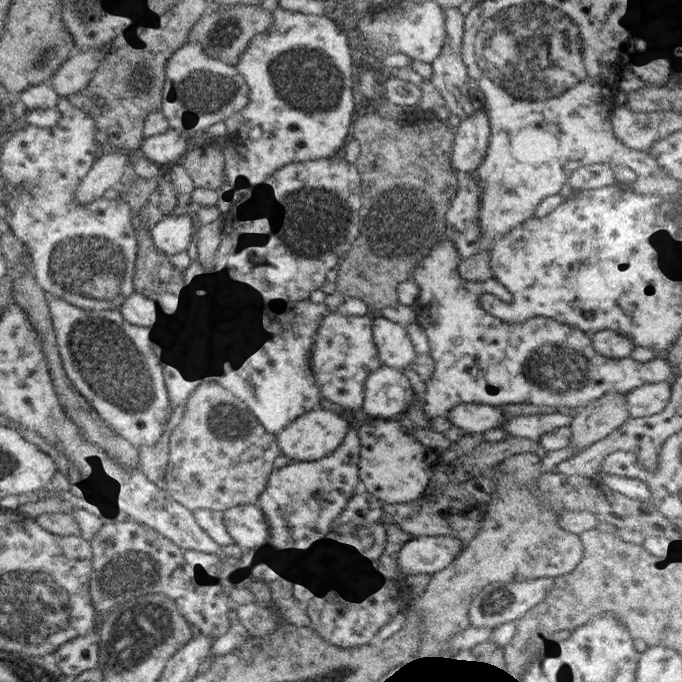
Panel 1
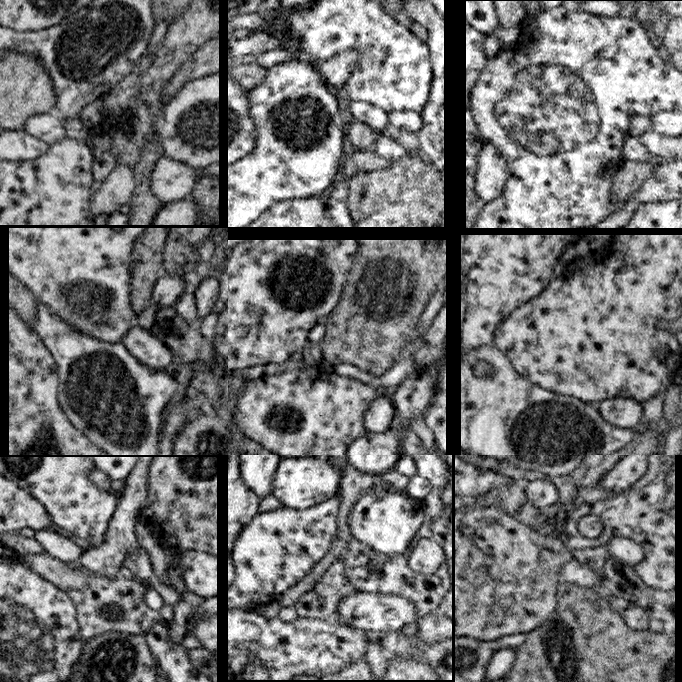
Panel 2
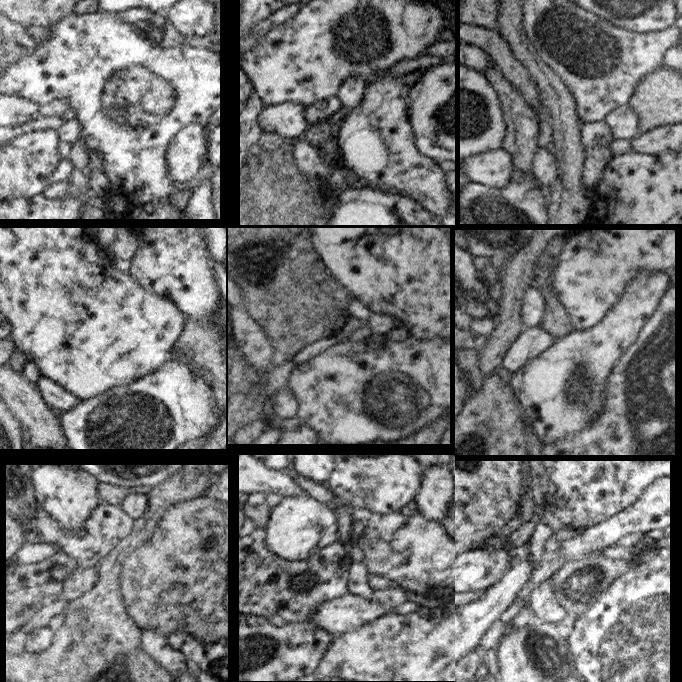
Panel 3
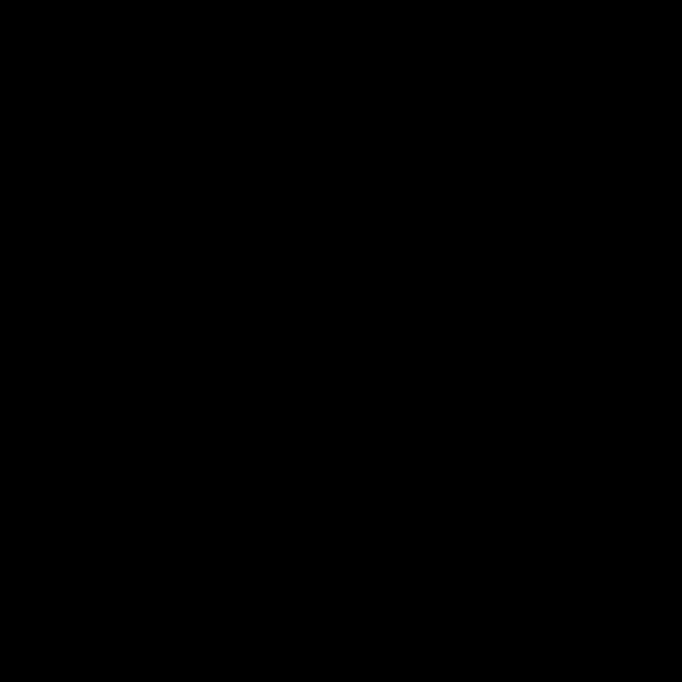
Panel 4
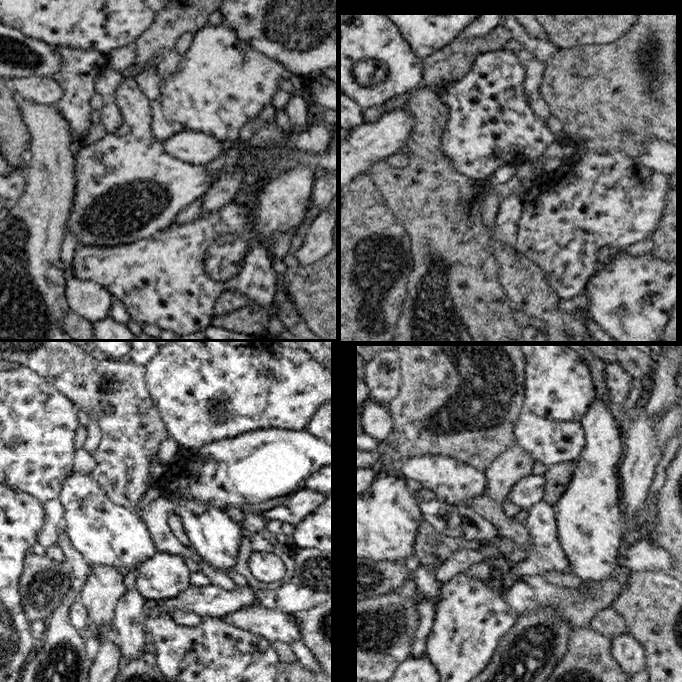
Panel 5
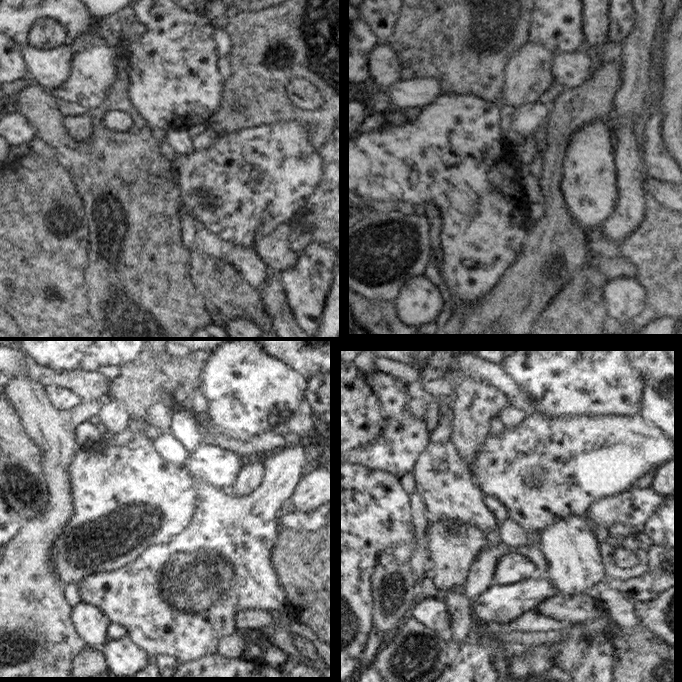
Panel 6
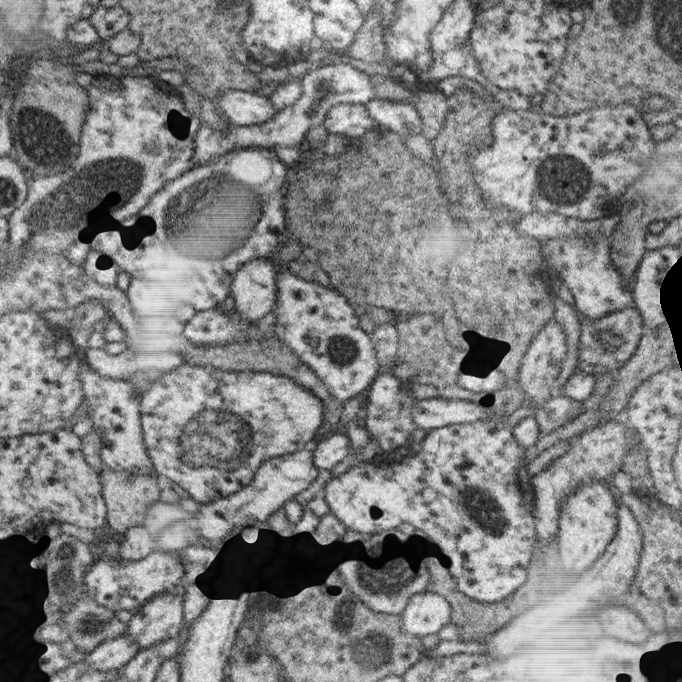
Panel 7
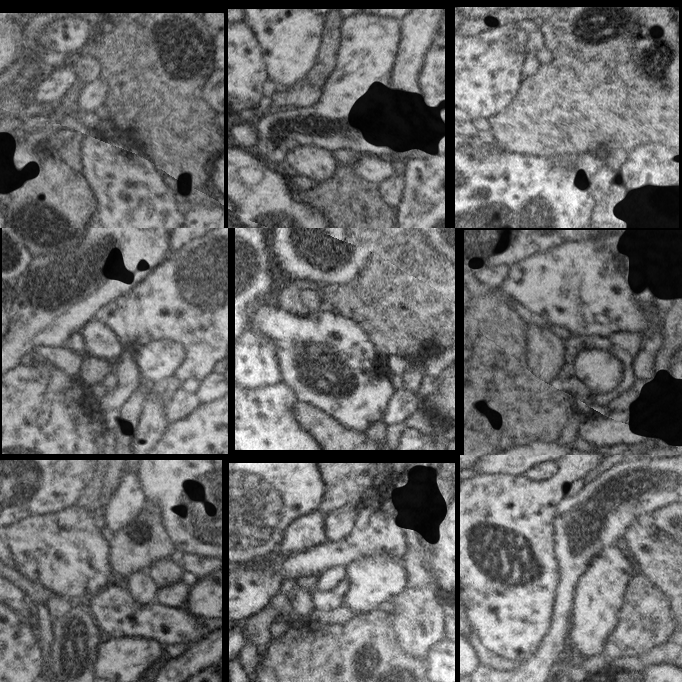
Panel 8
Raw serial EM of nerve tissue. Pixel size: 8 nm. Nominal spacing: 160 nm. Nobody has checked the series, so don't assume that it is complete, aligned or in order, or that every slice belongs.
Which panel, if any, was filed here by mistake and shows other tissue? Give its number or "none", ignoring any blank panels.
none

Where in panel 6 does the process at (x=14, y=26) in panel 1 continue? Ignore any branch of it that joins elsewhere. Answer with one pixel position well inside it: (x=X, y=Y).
(x=18, y=475)

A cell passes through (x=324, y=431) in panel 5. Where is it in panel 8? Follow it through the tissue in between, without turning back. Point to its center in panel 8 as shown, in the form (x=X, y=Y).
(x=325, y=359)

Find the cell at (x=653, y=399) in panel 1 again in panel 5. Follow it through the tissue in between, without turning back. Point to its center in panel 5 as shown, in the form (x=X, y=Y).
(x=589, y=523)

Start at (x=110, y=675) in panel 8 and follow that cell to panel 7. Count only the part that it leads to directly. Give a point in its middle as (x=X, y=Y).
(x=116, y=584)

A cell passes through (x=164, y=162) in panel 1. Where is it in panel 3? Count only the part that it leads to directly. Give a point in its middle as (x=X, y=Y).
(x=495, y=168)

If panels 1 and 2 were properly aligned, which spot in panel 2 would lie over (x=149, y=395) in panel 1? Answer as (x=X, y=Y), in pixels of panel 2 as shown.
(x=147, y=437)

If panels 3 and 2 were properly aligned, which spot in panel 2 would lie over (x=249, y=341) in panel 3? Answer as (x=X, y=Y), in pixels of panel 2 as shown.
(x=418, y=364)

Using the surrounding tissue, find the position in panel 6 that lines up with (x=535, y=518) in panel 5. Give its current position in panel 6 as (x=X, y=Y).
(x=537, y=149)

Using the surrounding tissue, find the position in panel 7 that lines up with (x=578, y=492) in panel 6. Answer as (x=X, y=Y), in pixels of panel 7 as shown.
(x=252, y=456)

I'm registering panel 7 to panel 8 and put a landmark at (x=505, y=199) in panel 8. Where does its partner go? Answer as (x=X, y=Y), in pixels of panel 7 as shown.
(x=535, y=160)

